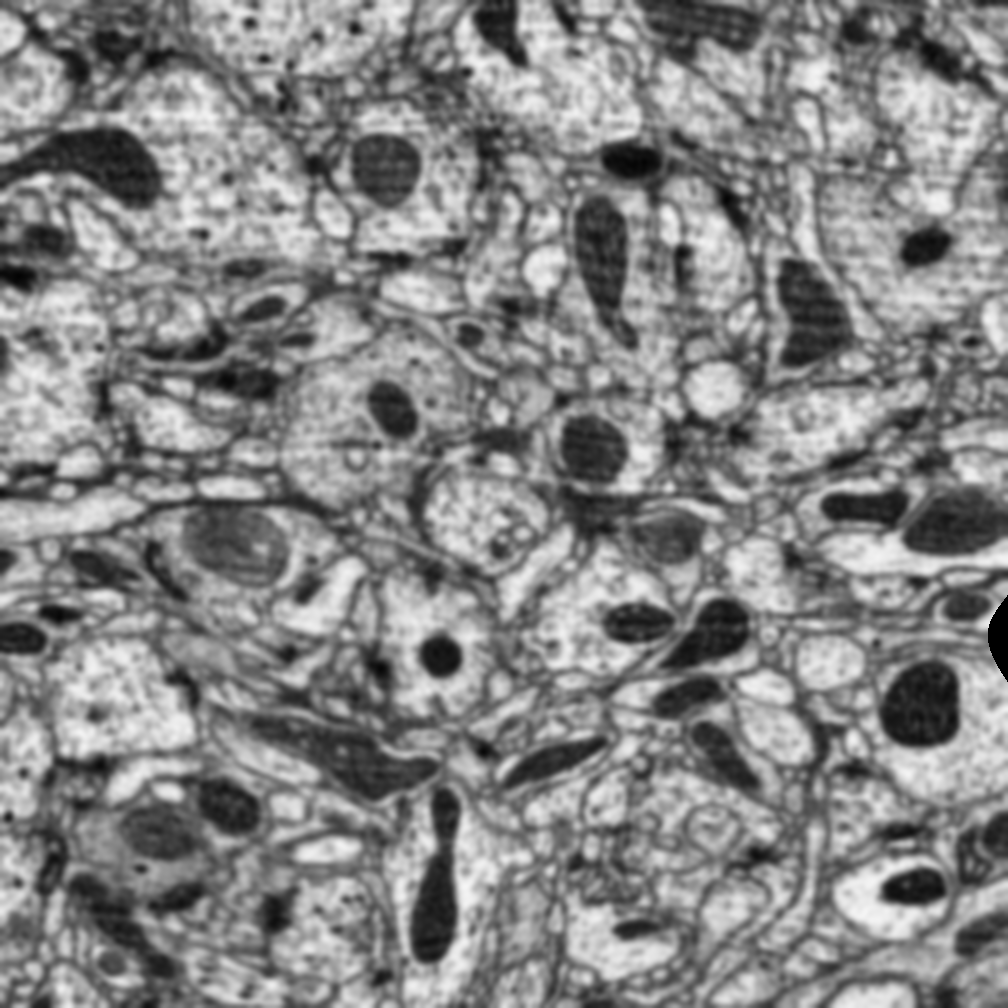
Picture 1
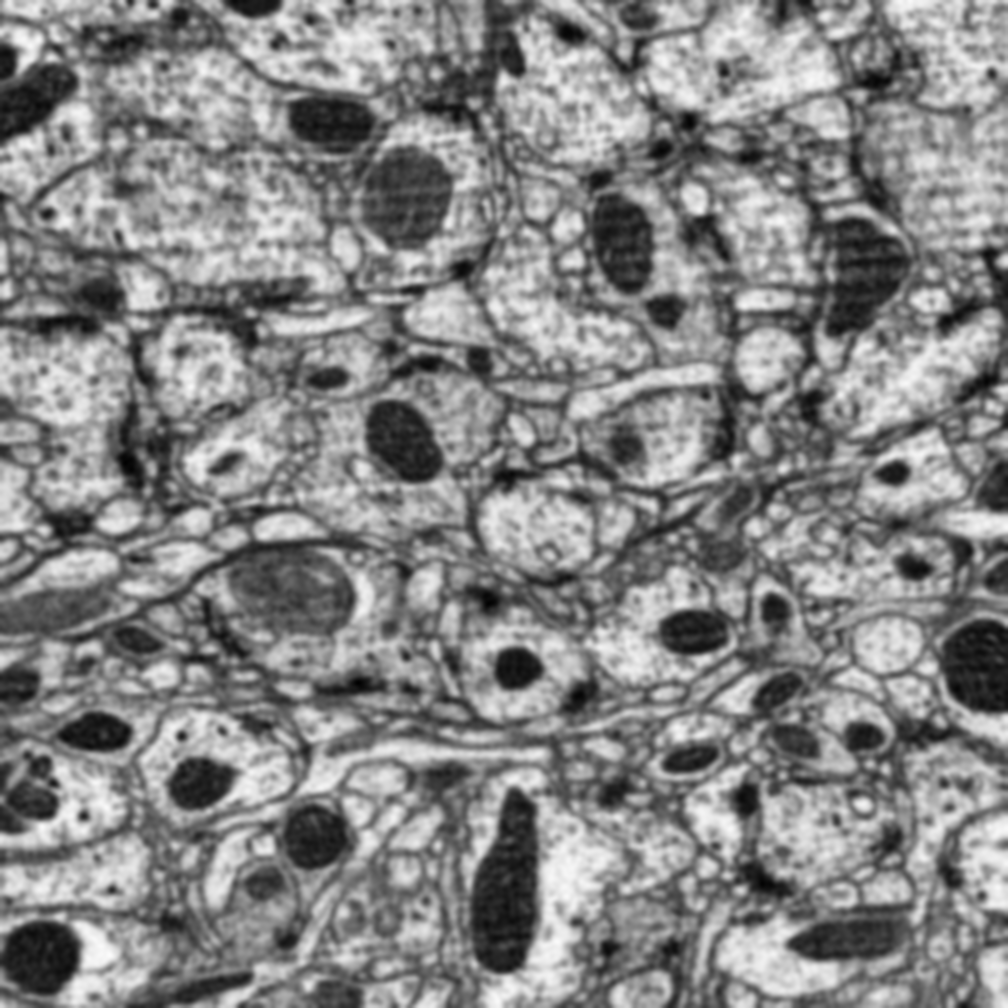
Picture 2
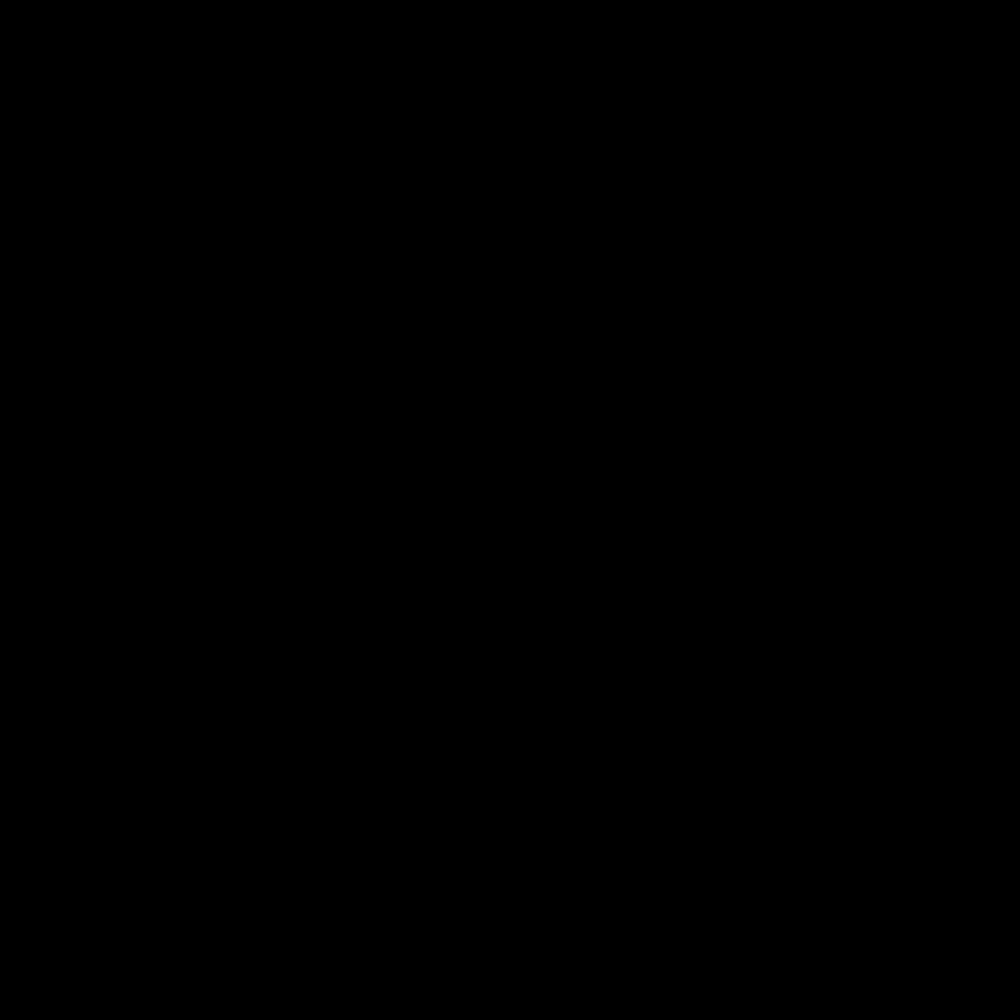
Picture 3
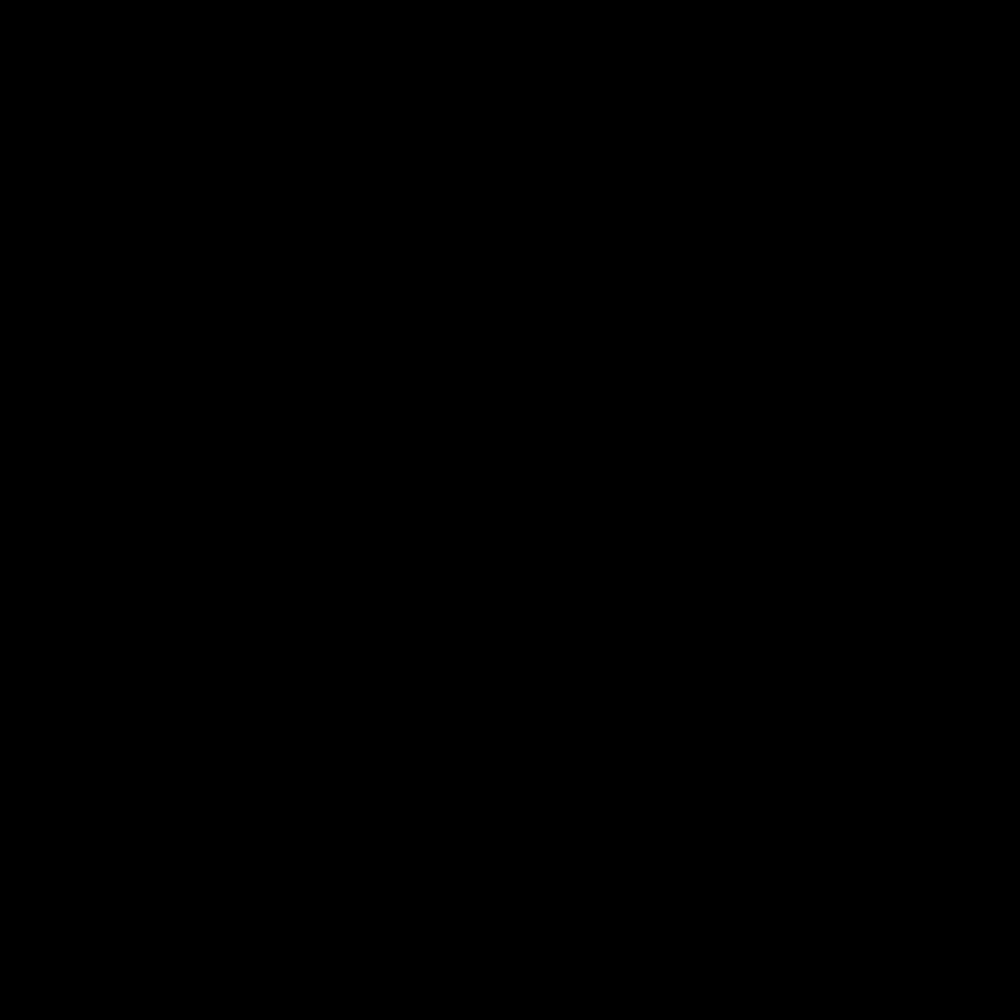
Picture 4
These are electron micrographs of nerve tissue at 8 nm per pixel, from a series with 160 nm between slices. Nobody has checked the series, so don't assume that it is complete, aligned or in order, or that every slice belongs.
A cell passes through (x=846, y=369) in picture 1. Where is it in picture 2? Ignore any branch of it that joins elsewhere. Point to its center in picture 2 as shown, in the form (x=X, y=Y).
(x=925, y=299)

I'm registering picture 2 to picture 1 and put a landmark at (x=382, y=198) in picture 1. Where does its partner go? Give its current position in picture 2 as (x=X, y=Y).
(x=407, y=230)

